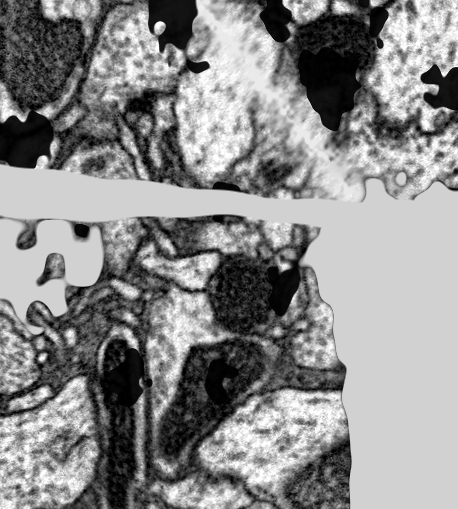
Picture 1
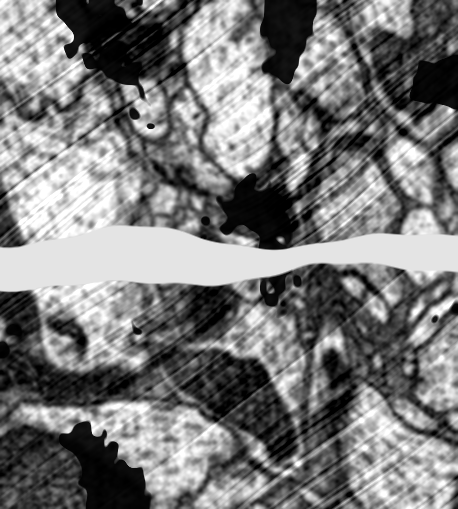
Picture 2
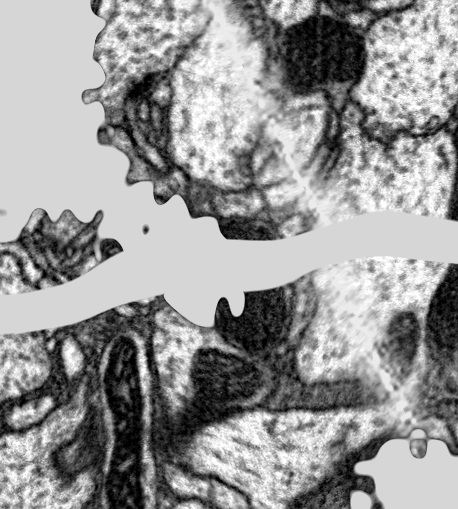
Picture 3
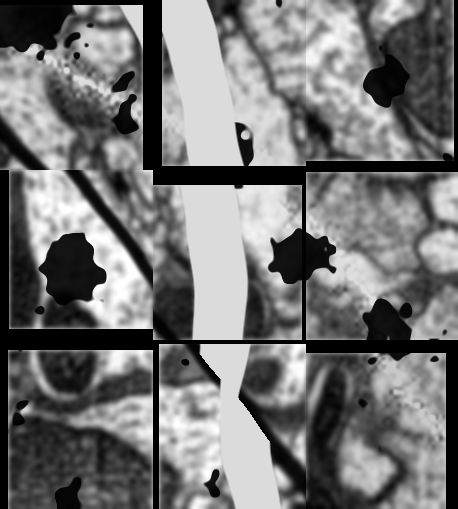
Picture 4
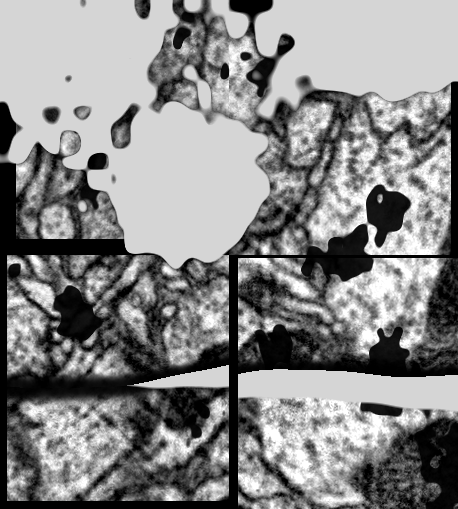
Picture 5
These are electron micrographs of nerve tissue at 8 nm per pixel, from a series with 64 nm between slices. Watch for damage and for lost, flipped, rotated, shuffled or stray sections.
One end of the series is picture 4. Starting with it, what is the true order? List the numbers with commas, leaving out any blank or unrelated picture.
4, 3, 1, 2, 5

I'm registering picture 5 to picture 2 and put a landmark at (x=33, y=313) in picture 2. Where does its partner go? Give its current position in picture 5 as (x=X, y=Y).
(x=436, y=313)

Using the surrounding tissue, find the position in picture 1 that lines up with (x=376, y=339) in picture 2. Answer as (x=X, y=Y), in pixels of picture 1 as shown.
(x=73, y=334)

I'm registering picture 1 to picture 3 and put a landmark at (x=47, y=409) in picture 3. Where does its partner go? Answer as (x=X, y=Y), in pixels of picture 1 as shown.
(x=40, y=400)

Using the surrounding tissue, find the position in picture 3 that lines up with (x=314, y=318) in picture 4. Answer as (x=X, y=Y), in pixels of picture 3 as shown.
(x=166, y=313)

